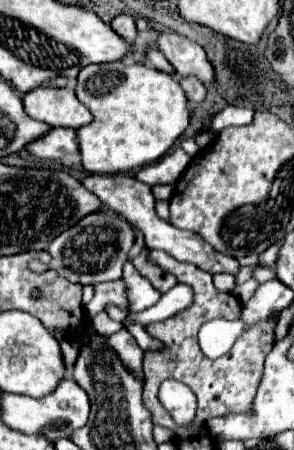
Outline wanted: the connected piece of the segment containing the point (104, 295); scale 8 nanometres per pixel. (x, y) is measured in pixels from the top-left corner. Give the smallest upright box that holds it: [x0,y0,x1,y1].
[85,279,129,319]

